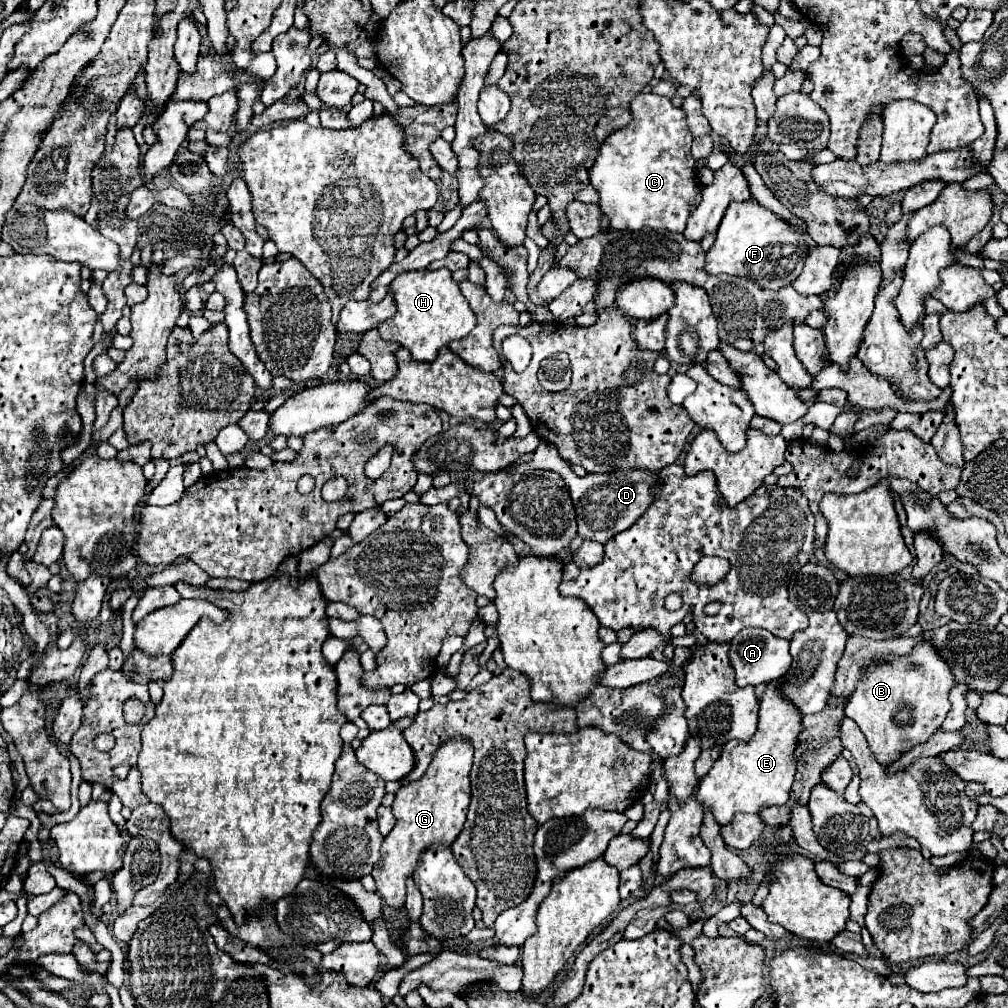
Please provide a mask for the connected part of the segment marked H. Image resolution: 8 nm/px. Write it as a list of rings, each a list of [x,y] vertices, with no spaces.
[[[449,269],[401,273],[389,289],[393,291],[397,313],[377,327],[379,335],[387,341],[401,343],[411,351],[415,361],[435,361],[441,347],[447,347],[455,339],[463,339],[475,327],[475,313],[467,305]]]

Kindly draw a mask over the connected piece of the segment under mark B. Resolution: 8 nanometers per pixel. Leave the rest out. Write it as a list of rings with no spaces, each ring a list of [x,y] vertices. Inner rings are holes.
[[[927,641],[917,645],[907,657],[889,655],[887,661],[881,667],[869,669],[845,705],[845,715],[861,727],[881,765],[891,765],[917,743],[925,743],[941,727],[951,707],[951,685],[955,685],[947,663]],[[911,663],[917,667],[909,667]],[[903,711],[909,711],[909,719],[901,719]]]

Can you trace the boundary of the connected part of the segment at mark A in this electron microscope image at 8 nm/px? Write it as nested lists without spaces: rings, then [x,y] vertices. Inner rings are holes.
[[[743,629],[743,631],[739,631],[735,635],[735,639],[731,641],[729,657],[731,657],[731,665],[735,667],[735,683],[739,687],[771,683],[771,681],[783,677],[787,673],[787,669],[791,667],[791,661],[793,661],[791,653],[789,653],[789,641],[775,637],[765,629]]]

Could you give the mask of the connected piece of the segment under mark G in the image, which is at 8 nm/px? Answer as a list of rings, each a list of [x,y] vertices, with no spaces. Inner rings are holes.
[[[463,739],[447,741],[437,749],[427,773],[421,779],[407,783],[397,791],[395,801],[391,805],[393,815],[397,817],[397,825],[385,837],[381,845],[381,859],[371,873],[377,883],[379,897],[389,907],[395,909],[405,907],[407,899],[405,885],[407,879],[413,875],[415,865],[419,863],[423,851],[435,845],[451,847],[457,835],[461,833],[467,807],[471,801],[471,785],[469,785],[471,763],[473,763],[473,747],[467,741]]]

